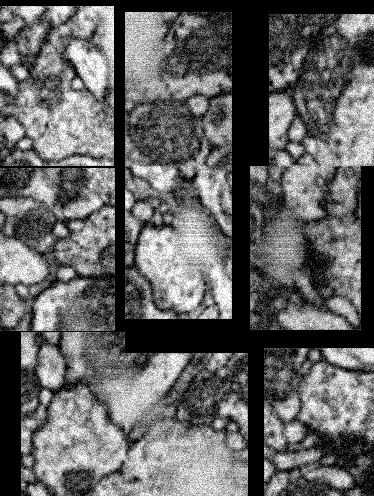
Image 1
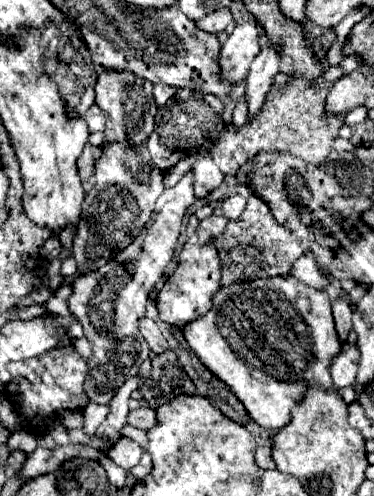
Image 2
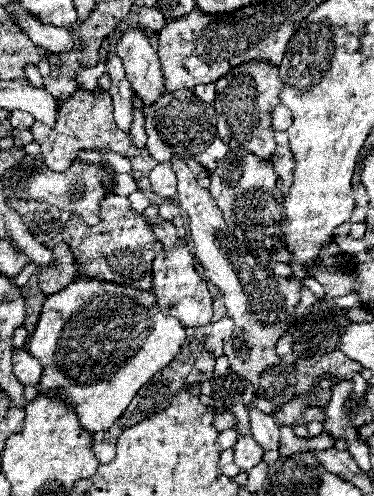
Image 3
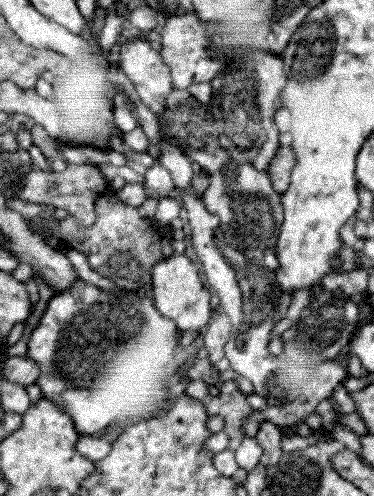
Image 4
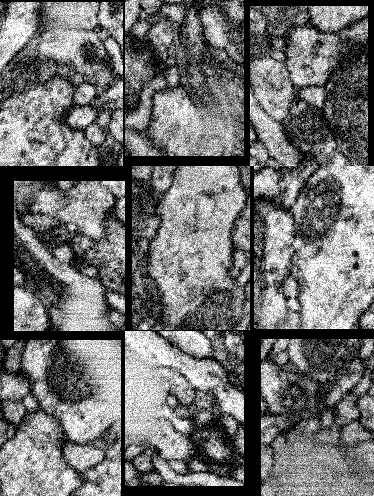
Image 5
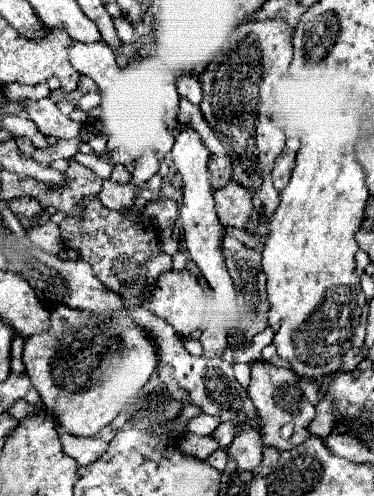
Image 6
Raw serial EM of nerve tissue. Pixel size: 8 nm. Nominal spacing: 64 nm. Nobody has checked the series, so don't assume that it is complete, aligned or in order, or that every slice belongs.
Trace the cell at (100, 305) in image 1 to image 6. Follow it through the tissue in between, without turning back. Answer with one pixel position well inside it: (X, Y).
(86, 366)

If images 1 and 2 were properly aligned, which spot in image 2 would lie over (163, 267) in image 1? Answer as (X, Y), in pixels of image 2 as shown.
(192, 279)

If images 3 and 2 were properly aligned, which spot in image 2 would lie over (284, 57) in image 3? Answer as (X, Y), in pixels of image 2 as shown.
(89, 57)

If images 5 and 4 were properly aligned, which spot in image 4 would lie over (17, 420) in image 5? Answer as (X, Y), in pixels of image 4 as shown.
(21, 412)

